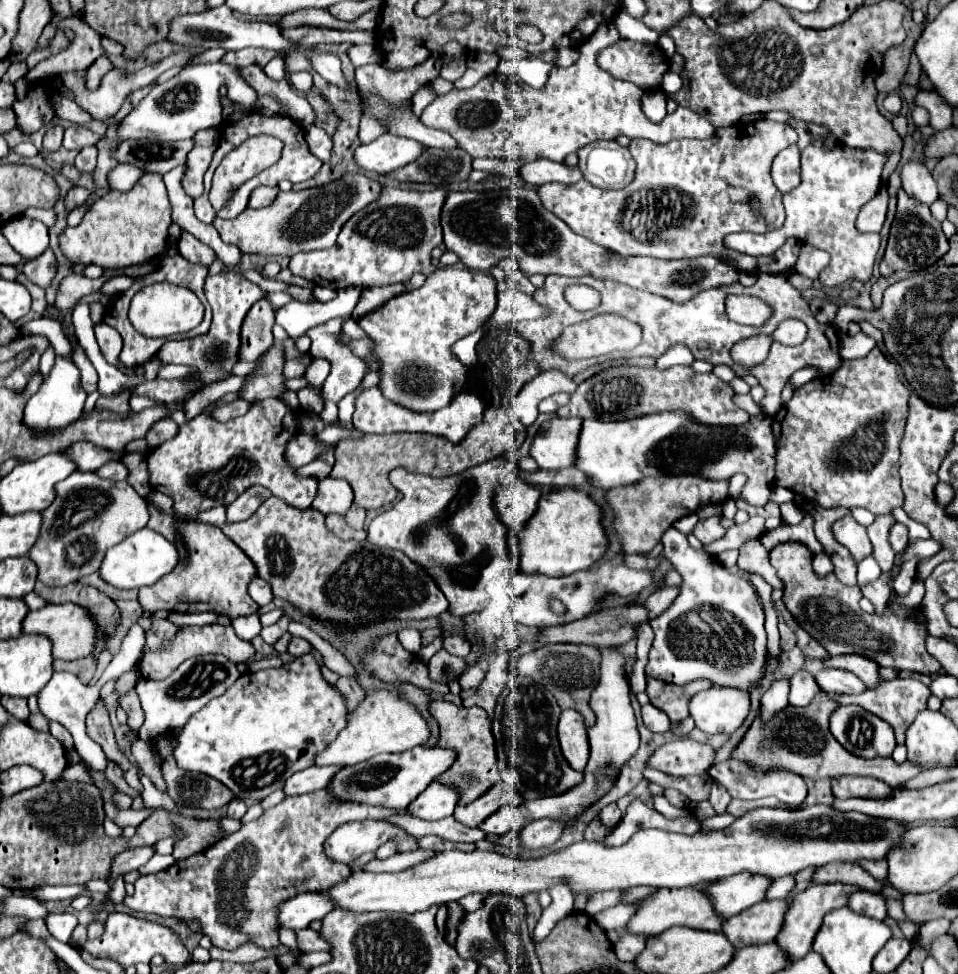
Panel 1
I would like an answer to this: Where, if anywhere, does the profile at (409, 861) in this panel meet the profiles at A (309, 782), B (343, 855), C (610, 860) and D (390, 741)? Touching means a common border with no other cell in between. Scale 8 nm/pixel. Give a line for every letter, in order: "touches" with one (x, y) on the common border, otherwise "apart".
A: apart
B: touches (407, 852)
C: touches (401, 871)
D: apart

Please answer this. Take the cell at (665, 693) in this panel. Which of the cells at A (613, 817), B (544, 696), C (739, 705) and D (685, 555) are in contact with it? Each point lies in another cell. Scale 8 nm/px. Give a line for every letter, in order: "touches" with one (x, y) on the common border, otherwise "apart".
A: apart
B: apart
C: touches (696, 694)
D: touches (681, 684)

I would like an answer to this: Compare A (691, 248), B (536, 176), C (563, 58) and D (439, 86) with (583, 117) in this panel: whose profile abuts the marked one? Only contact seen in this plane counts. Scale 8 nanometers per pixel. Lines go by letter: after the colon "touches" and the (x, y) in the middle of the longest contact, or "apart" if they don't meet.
A: touches (671, 140)
B: touches (543, 157)
C: touches (571, 65)
D: touches (445, 94)

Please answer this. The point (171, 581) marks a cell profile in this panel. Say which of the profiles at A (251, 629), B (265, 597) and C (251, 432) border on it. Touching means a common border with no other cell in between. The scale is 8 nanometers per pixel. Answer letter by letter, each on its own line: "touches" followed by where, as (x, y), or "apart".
A: touches (244, 614)
B: touches (250, 594)
C: touches (181, 521)

